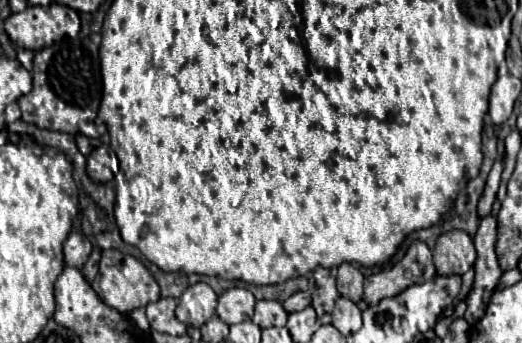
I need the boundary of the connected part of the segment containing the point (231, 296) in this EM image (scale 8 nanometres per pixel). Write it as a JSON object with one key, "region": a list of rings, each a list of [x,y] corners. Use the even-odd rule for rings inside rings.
{"region":[[[229,288],[219,296],[217,316],[231,324],[239,324],[247,318],[251,318],[255,306],[255,296],[247,288]]]}

